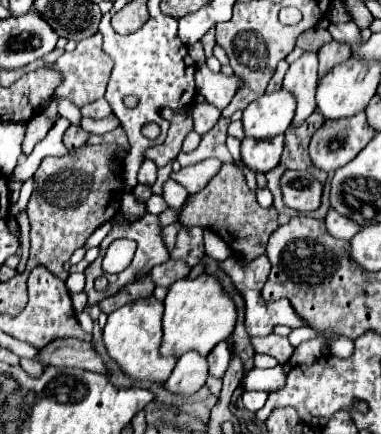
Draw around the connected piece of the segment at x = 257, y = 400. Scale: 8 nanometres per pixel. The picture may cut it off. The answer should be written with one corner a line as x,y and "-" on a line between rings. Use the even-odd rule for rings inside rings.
248,391
248,393
244,393
244,407
248,411
256,413
256,411
260,411
264,407
266,399
268,399
266,391
254,391
254,393

